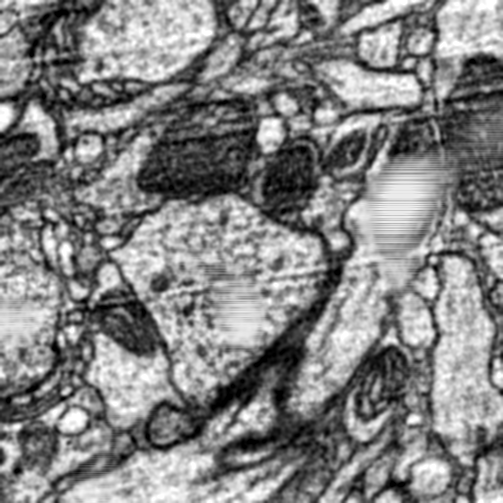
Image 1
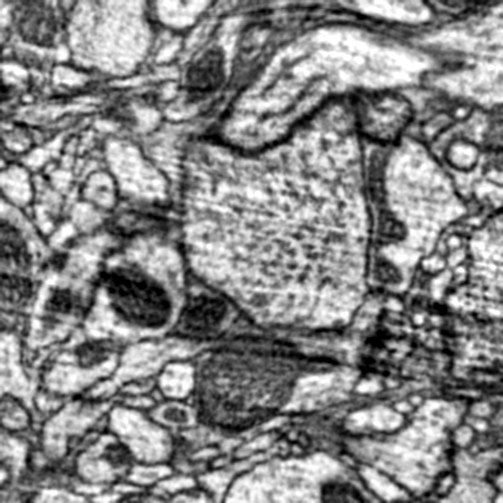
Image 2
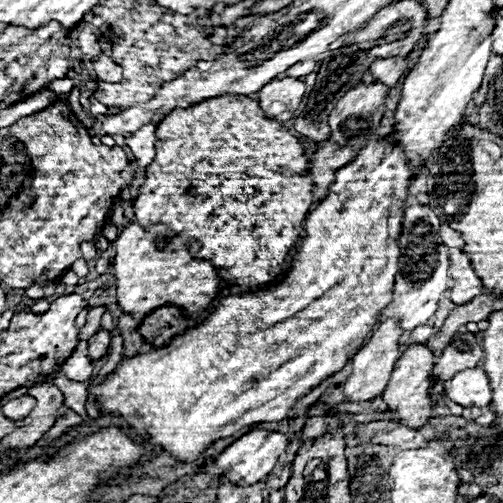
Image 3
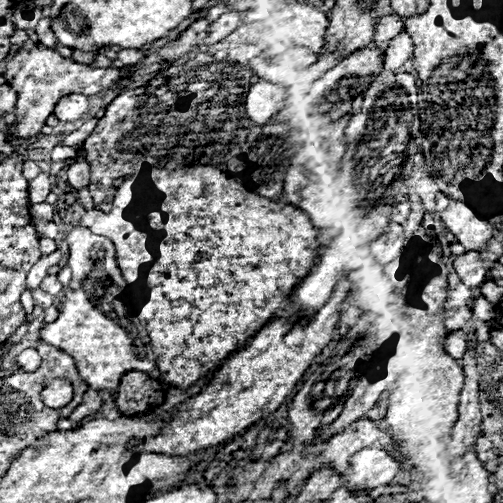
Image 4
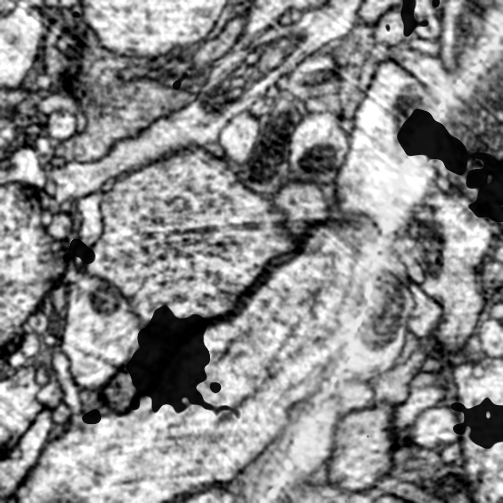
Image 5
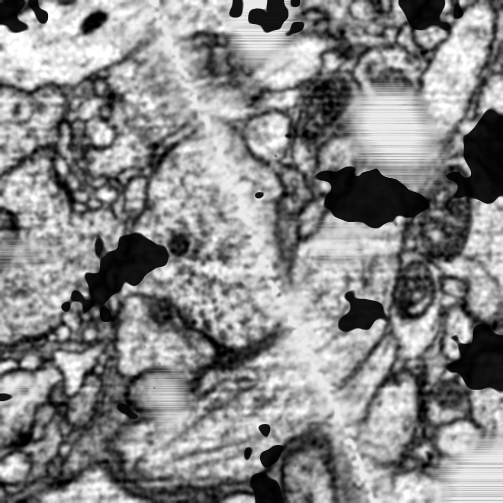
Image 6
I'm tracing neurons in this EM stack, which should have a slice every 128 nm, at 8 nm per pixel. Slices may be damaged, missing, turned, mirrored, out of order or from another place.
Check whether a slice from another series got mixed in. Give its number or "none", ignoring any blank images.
none

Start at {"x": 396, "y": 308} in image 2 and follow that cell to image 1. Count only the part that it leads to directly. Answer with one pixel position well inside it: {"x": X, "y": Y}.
{"x": 278, "y": 274}

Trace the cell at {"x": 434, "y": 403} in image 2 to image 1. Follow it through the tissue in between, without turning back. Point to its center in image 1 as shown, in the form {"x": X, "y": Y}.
{"x": 80, "y": 119}

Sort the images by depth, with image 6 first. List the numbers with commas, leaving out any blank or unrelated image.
6, 3, 5, 1, 4, 2

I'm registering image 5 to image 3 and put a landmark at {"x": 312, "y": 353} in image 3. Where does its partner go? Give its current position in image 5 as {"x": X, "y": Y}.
{"x": 259, "y": 404}

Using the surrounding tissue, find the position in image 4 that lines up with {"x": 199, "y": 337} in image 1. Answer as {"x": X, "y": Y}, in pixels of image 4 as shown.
{"x": 171, "y": 303}

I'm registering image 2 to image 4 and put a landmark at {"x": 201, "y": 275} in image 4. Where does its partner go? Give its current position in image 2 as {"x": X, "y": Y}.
{"x": 301, "y": 230}

